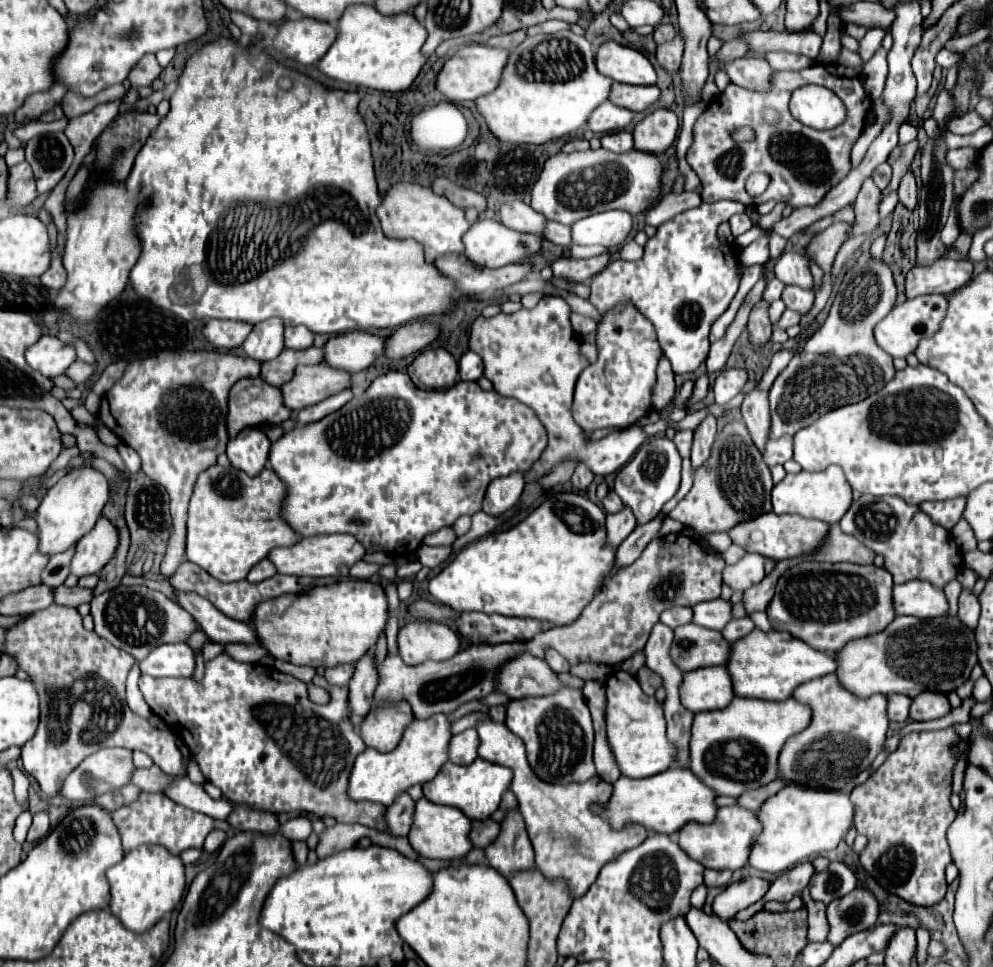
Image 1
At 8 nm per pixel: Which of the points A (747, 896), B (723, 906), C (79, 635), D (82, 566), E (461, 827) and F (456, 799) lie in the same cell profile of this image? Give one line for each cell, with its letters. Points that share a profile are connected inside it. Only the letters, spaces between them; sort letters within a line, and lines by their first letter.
A B
C
D
E
F

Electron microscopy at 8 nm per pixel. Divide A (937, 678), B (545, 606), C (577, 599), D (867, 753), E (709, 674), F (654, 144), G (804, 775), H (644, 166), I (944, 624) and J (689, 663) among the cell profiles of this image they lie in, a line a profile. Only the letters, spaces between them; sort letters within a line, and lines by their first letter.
A I
B C
D G
E
F
H
J

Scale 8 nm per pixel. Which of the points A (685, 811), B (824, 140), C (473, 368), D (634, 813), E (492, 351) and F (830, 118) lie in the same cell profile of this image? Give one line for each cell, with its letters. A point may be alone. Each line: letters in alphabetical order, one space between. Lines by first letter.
A D
B
C
E
F

